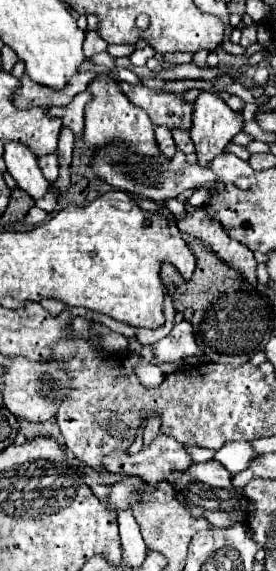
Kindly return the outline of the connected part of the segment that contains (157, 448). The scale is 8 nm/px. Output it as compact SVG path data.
M160 434L148 448L142 448L138 454L130 456L128 452L112 452L104 460L104 468L108 472L140 476L148 484L172 482L172 472L186 472L194 460L186 452L186 448L170 438Z

